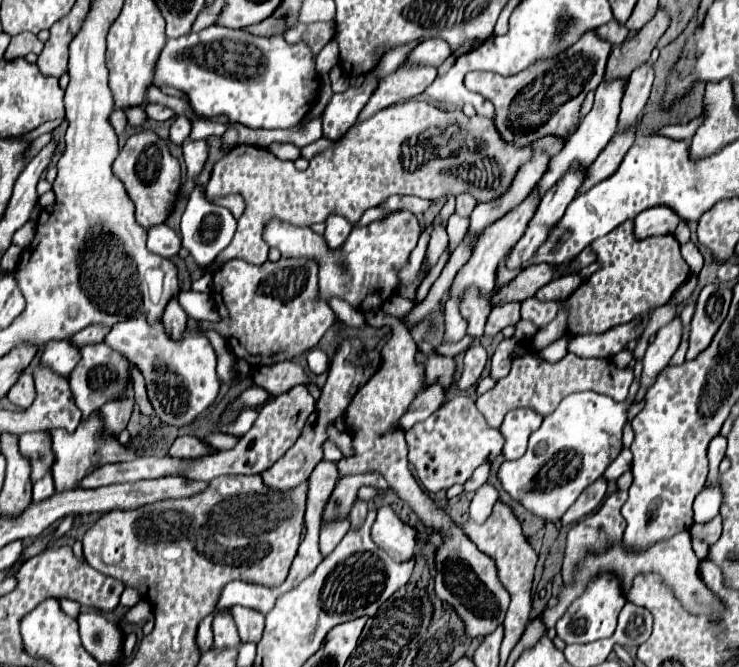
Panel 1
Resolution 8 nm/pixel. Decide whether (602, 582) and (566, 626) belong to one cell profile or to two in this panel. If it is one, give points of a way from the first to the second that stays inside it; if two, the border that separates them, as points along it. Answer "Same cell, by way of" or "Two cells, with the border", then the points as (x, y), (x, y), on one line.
Same cell, by way of (578, 615)

